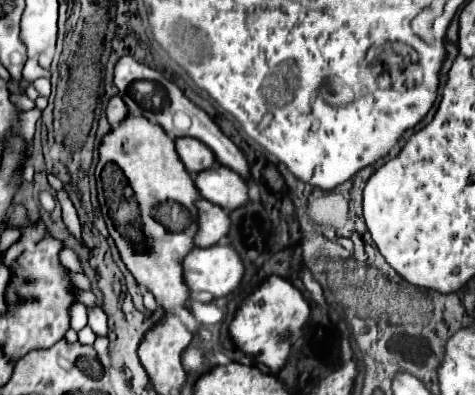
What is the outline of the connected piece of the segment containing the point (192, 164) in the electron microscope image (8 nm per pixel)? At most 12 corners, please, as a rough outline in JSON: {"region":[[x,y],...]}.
{"region":[[176,138],[190,174],[216,164],[214,152],[196,138]]}

